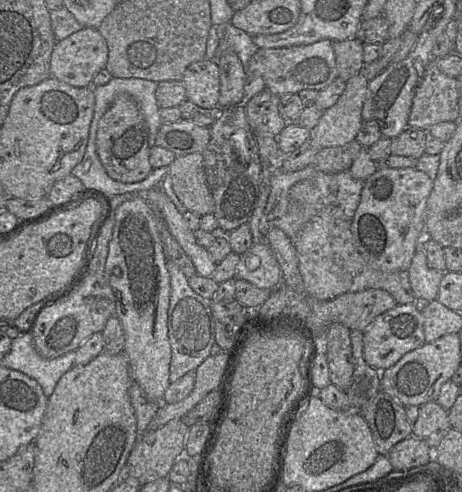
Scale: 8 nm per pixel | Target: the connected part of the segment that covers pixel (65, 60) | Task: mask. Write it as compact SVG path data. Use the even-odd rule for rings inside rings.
M85 27L56 43L51 54L51 75L74 87L91 87L94 77L105 68L108 53L99 30Z

